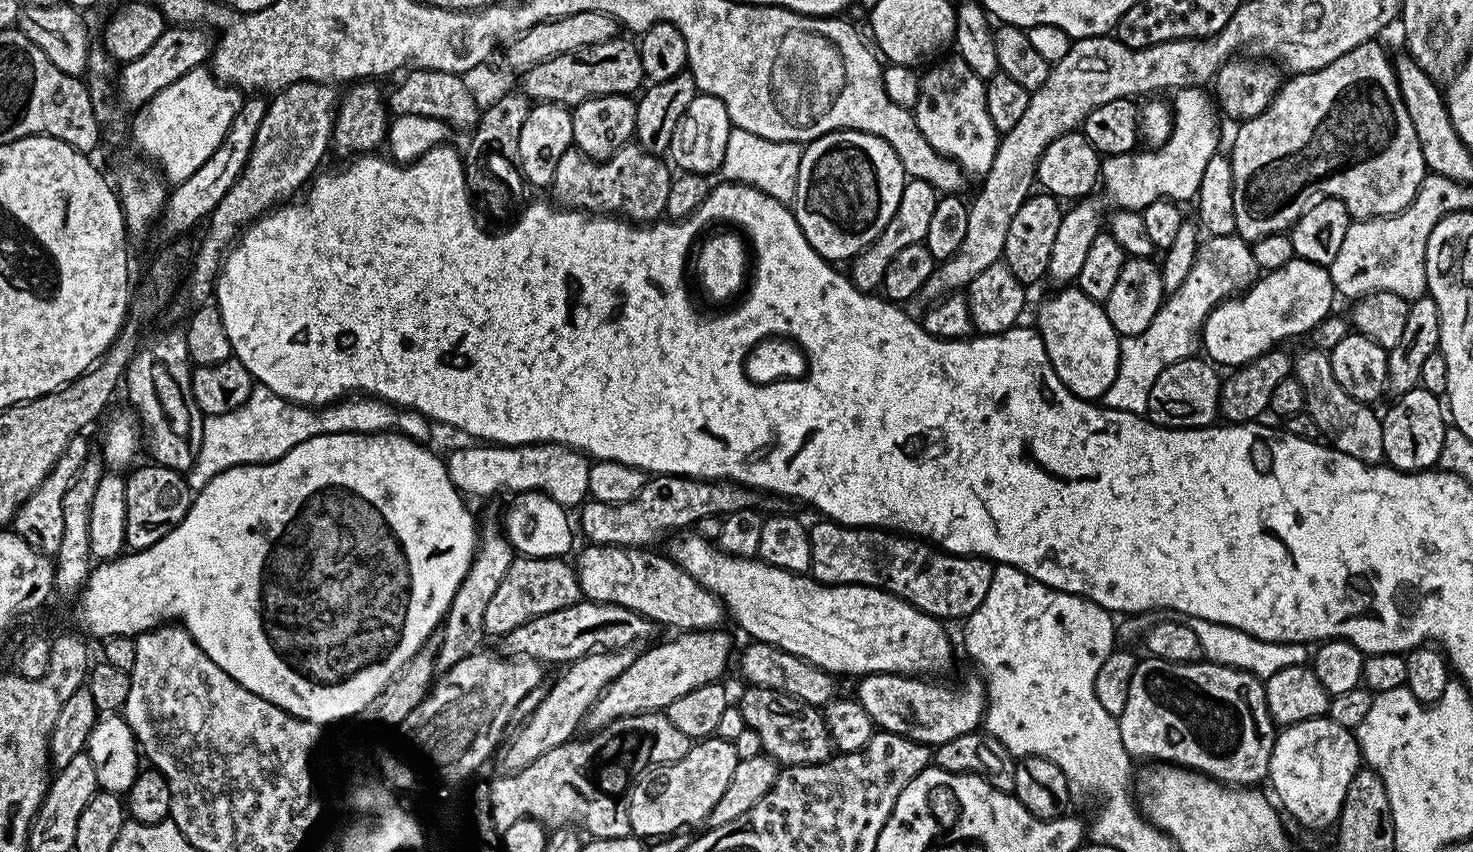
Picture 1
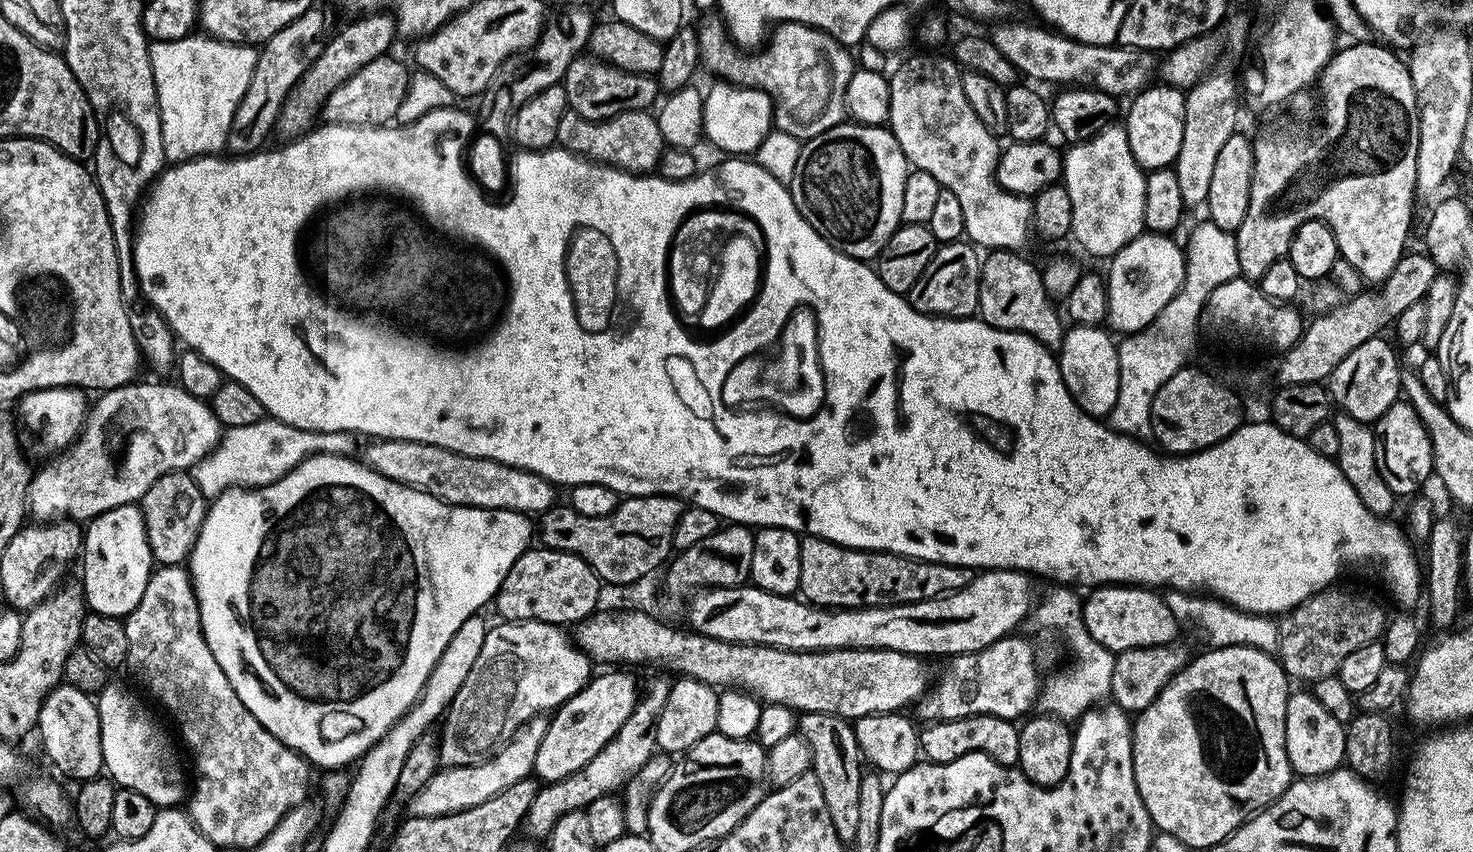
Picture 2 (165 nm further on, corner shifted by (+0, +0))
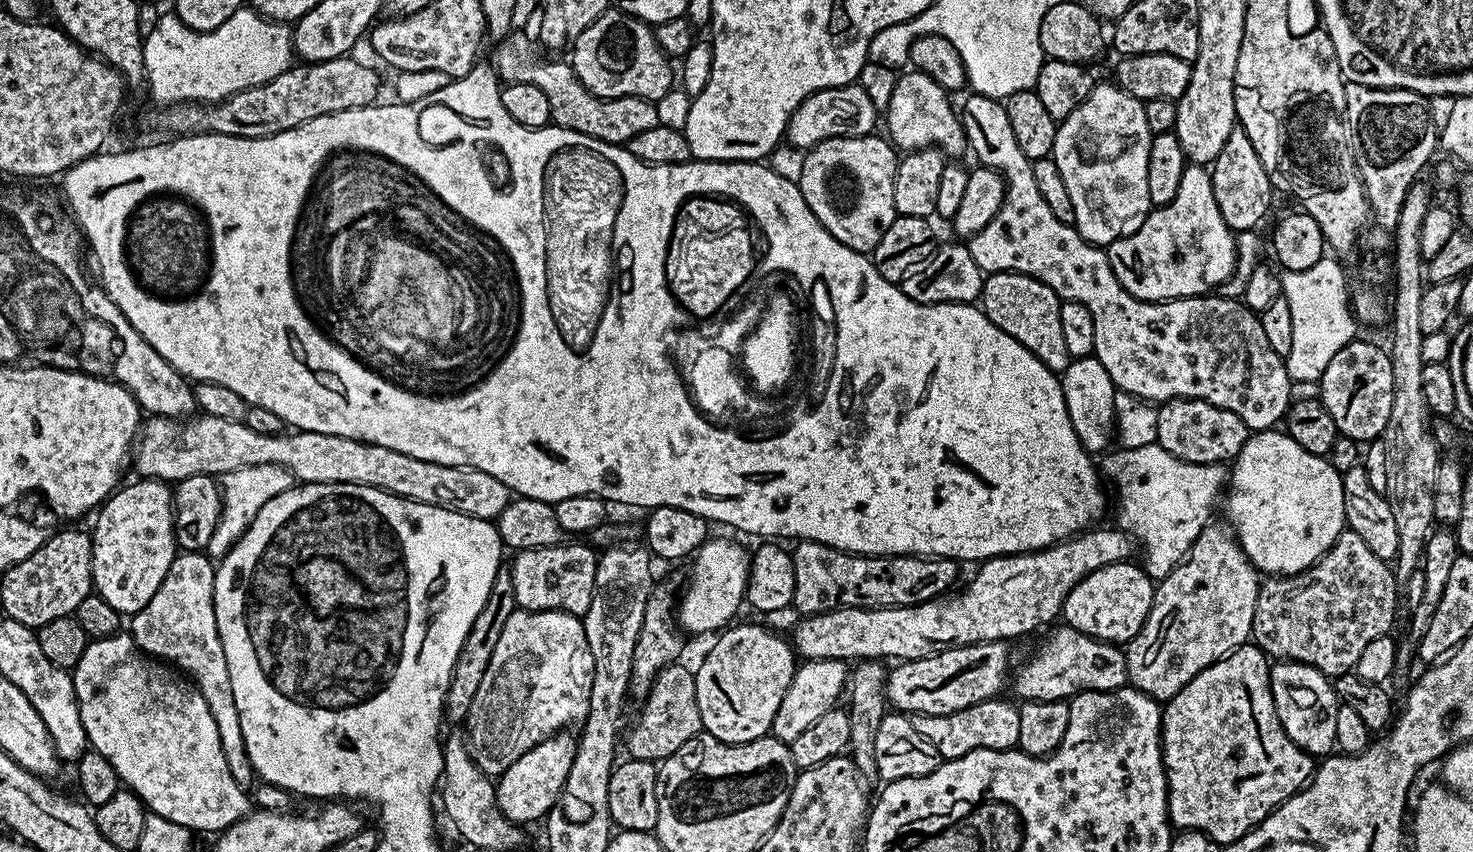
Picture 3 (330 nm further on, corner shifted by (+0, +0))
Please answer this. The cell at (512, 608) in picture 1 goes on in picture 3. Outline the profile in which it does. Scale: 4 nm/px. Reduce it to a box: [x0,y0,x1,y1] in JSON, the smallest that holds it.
[510,542,598,618]

